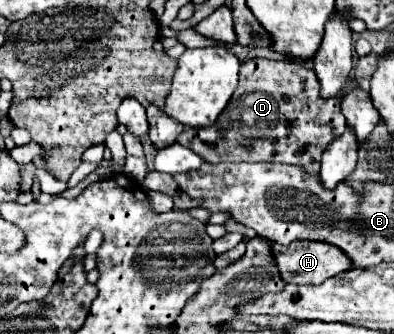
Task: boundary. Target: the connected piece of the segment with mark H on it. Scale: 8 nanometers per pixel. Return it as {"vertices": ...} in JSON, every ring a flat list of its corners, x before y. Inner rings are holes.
{"vertices":[[269,241,269,247,273,251,275,265,277,265,277,269,279,269,279,273,281,273,285,283,321,285,329,277,351,269,351,259,341,249,337,249,331,243,323,243,323,241,293,241,289,245,281,245,281,243,275,243,275,241]]}

